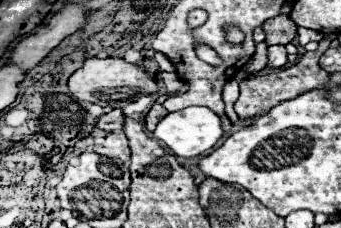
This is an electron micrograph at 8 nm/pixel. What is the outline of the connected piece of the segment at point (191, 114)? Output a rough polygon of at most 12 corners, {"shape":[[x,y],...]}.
{"shape":[[205,106],[167,114],[153,132],[181,158],[203,156],[223,134]]}

